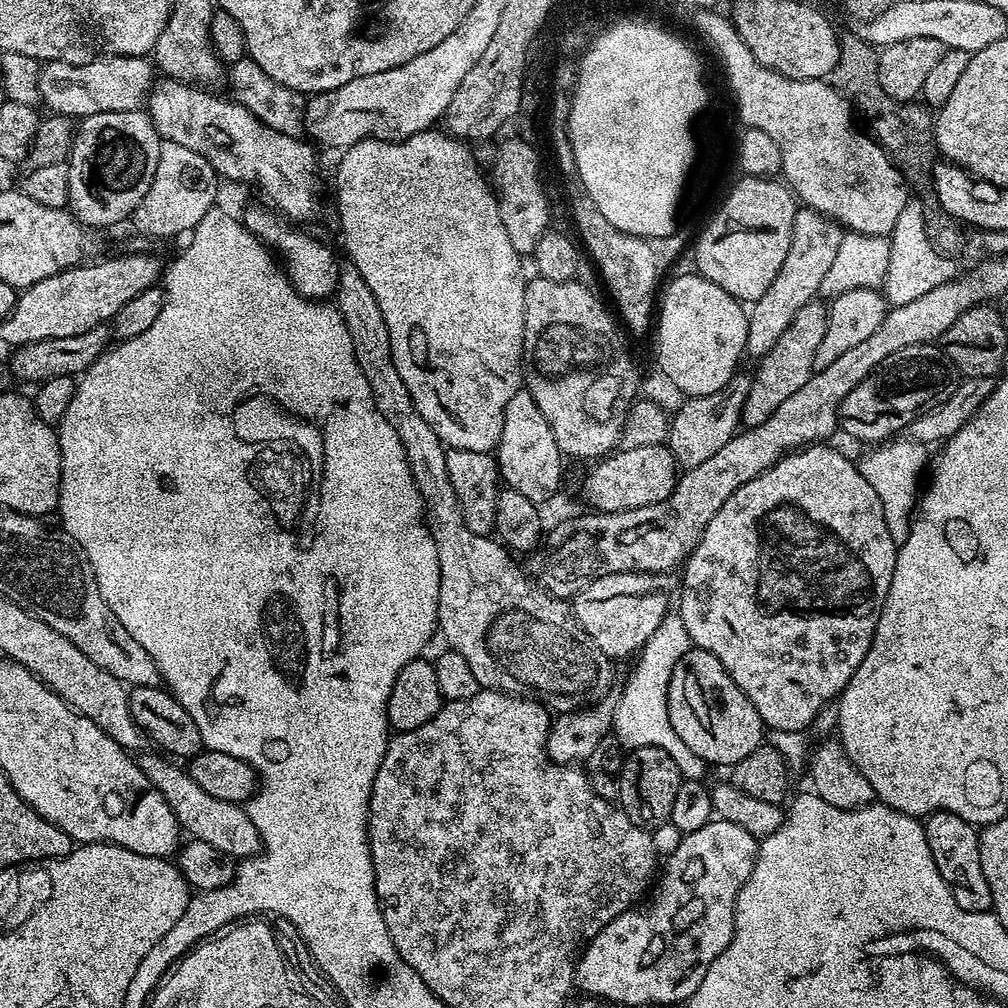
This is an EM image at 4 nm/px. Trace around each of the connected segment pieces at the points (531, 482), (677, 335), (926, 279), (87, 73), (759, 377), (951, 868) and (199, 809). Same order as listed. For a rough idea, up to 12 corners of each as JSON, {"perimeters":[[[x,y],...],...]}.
{"perimeters":[[[527,390],[506,402],[494,455],[532,504],[559,490],[562,453]],[[699,274],[658,304],[656,360],[699,398],[746,352],[748,312]],[[908,199],[894,222],[882,292],[914,302],[953,279],[928,237],[923,206]],[[143,56],[47,61],[40,99],[57,116],[139,109]],[[811,300],[759,357],[745,429],[810,382],[828,304]],[[923,821],[938,874],[967,912],[992,907],[977,825]],[[165,755],[139,757],[191,839],[233,858],[261,851],[241,805],[206,794]]]}

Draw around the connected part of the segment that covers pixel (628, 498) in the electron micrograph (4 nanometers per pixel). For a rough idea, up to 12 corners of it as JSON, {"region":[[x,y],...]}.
{"region":[[667,443],[616,450],[584,480],[597,512],[654,506],[676,489]]}

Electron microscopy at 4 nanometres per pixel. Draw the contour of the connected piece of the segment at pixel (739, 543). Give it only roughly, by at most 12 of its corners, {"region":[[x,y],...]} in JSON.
{"region":[[821,442],[726,498],[678,611],[765,725],[870,650],[882,501]]}

